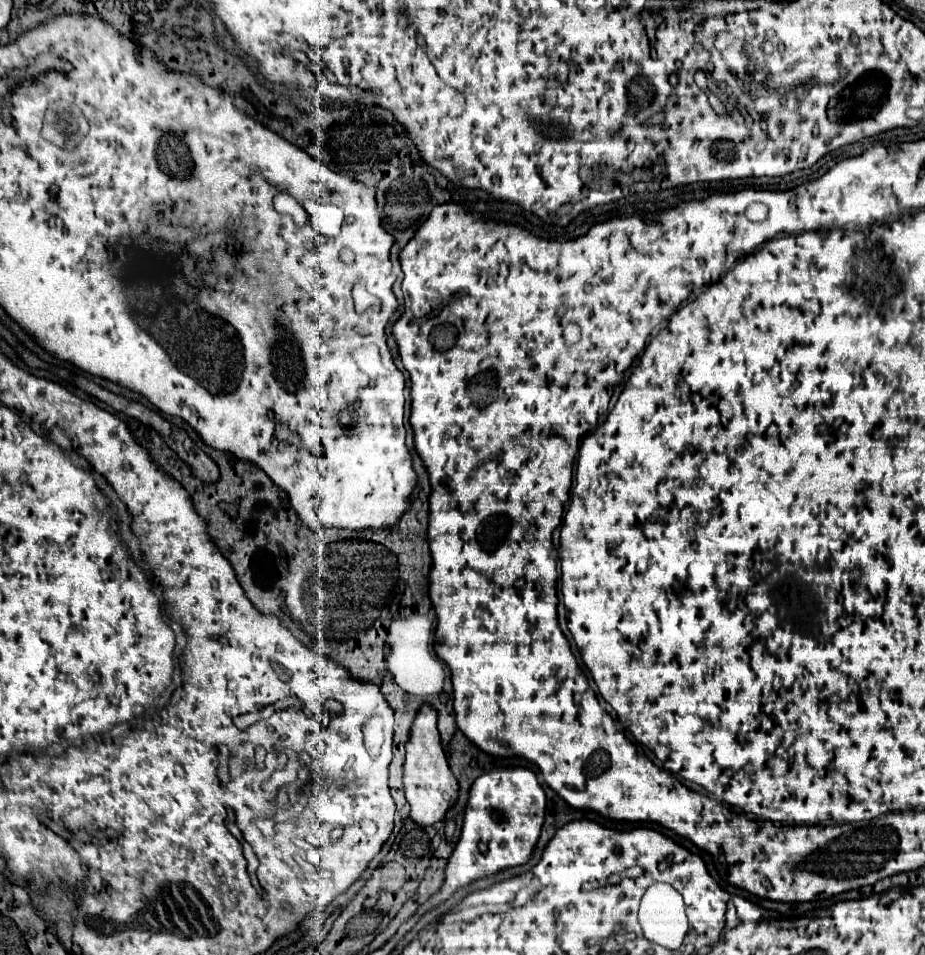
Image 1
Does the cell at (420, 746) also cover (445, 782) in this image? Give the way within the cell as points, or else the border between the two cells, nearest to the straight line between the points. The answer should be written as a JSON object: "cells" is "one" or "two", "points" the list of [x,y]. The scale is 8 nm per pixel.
{"cells":"one","points":[[427,766]]}

